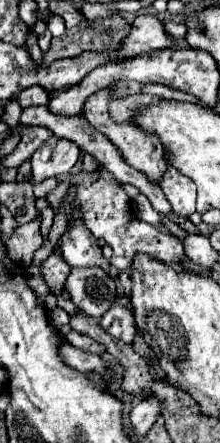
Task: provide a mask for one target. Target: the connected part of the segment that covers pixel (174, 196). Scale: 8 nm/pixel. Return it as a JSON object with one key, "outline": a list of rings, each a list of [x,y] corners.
{"outline":[[[170,163],[159,185],[176,214],[189,217],[196,211],[197,188],[194,181],[182,175]]]}

